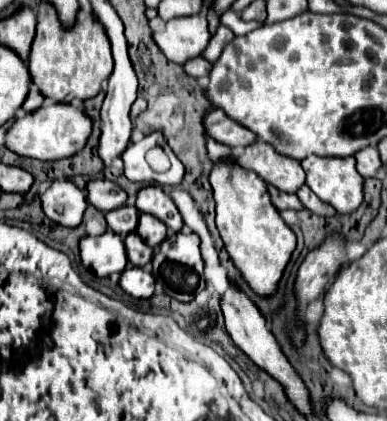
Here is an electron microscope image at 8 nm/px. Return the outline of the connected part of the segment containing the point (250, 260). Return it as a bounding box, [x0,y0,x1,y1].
[209,163,295,297]

